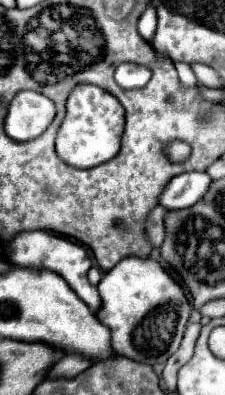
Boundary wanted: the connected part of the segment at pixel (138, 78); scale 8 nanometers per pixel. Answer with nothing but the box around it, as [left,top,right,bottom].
[114,63,152,89]

